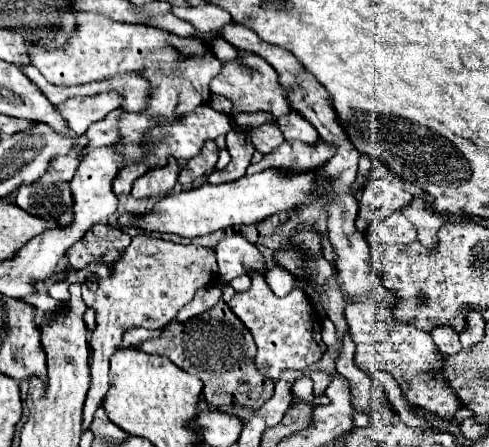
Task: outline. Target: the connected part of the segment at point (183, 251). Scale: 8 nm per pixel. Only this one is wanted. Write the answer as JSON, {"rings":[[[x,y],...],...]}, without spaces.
{"rings":[[[148,234],[134,236],[130,246],[120,254],[120,260],[114,264],[114,268],[108,268],[108,264],[88,264],[88,268],[68,274],[68,284],[80,282],[86,306],[96,312],[96,326],[90,336],[92,384],[84,404],[84,430],[90,430],[94,412],[102,406],[110,388],[108,362],[122,344],[124,334],[134,328],[164,328],[170,320],[176,318],[176,312],[194,298],[196,290],[216,284],[216,276],[218,262],[214,248],[204,248],[200,244],[176,244]]]}

